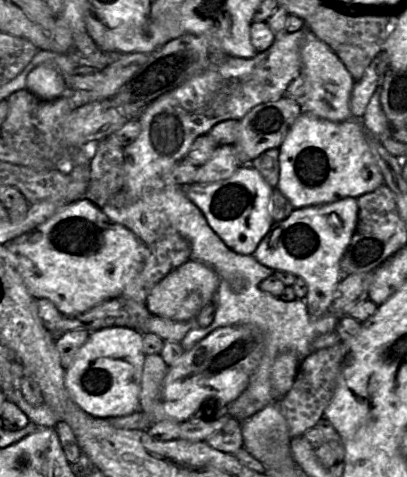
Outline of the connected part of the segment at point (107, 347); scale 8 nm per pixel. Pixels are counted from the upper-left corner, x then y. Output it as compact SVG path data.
M112 327L91 332L66 369L66 388L77 405L92 416L130 415L139 409L145 356L143 333L138 330Z

